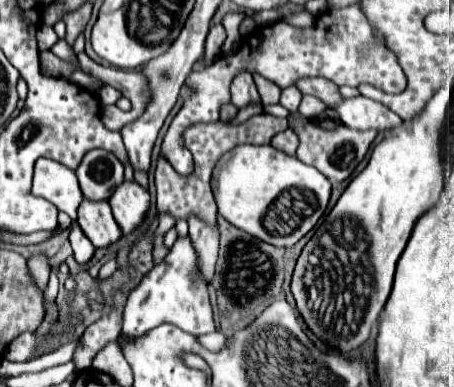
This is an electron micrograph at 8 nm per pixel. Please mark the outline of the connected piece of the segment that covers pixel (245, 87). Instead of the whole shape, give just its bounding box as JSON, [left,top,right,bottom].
[230,71,260,107]

